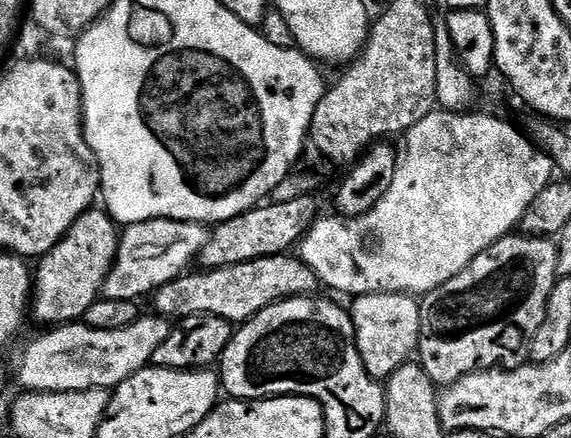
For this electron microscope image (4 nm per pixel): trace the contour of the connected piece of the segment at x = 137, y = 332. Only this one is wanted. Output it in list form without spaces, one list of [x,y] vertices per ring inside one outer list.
[[[155,312],[145,313],[130,328],[117,330],[95,330],[83,324],[53,326],[25,348],[16,374],[28,392],[111,391],[149,365],[171,331],[169,319]]]

